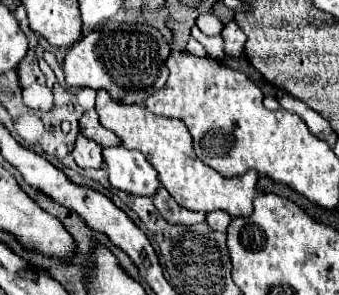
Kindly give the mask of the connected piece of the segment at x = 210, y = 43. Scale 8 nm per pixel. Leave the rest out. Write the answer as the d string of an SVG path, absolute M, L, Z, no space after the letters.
M196 26L190 30L190 34L198 40L207 50L214 50L215 55L212 55L211 58L217 58L222 60L224 58L224 41L221 35L216 36L215 38L209 38L202 34Z

